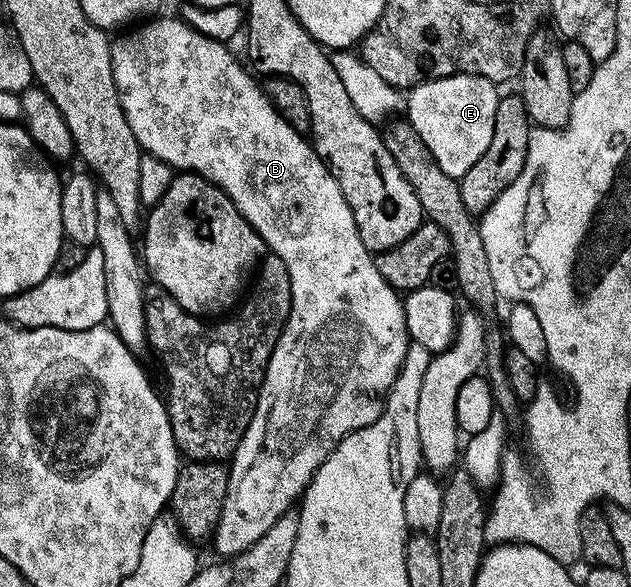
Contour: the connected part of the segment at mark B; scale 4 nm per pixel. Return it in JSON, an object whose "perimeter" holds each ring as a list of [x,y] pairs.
{"perimeter":[[[150,19],[150,24],[129,32],[126,36],[114,39],[111,44],[111,66],[115,86],[119,94],[119,102],[123,106],[123,114],[127,114],[127,126],[131,126],[131,134],[139,142],[142,153],[163,158],[173,169],[182,172],[197,172],[204,180],[210,180],[218,184],[222,190],[229,195],[231,202],[247,218],[247,222],[261,236],[266,249],[272,255],[283,258],[283,266],[287,266],[287,274],[291,278],[291,314],[289,321],[285,323],[285,329],[281,332],[279,342],[269,359],[269,365],[265,371],[265,377],[261,383],[261,389],[257,395],[257,409],[251,418],[251,426],[241,436],[241,441],[236,450],[233,451],[231,463],[228,465],[229,485],[227,486],[227,498],[223,498],[223,510],[219,514],[217,530],[211,537],[211,544],[217,547],[218,557],[232,558],[241,552],[246,552],[279,518],[284,512],[290,511],[305,495],[311,478],[327,462],[327,458],[343,442],[343,438],[352,432],[358,432],[363,426],[371,426],[379,418],[383,407],[383,397],[388,393],[389,388],[395,382],[399,370],[403,366],[403,358],[407,354],[409,345],[409,331],[405,321],[405,305],[397,289],[392,288],[387,281],[379,274],[375,263],[374,253],[364,248],[363,240],[359,230],[356,228],[355,218],[351,214],[351,206],[347,206],[347,198],[343,198],[343,190],[339,190],[339,182],[329,172],[328,166],[319,158],[312,143],[305,140],[281,117],[281,112],[276,103],[269,99],[264,87],[249,77],[250,69],[244,63],[240,64],[226,45],[220,40],[212,40],[187,26],[184,20]]]}

